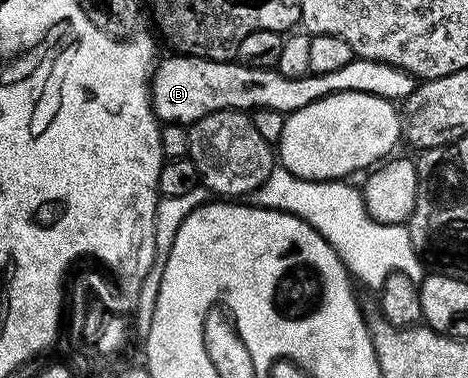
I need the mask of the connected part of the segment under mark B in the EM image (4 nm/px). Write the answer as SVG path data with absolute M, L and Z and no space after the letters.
M175 54L156 65L149 83L151 92L151 108L155 111L155 117L160 123L178 122L179 125L190 127L192 122L201 120L201 116L209 116L209 112L218 110L241 110L250 112L261 108L273 108L290 112L300 110L317 100L321 100L330 94L344 94L345 92L361 92L362 94L372 94L378 98L386 98L388 102L396 104L402 103L404 98L408 98L415 91L417 79L409 72L405 72L396 66L390 66L377 60L365 60L352 56L349 64L342 68L333 68L333 72L324 74L306 74L300 78L289 78L281 76L279 71L272 68L262 70L252 66L244 66L238 61L214 62L208 58L191 58L188 54Z

